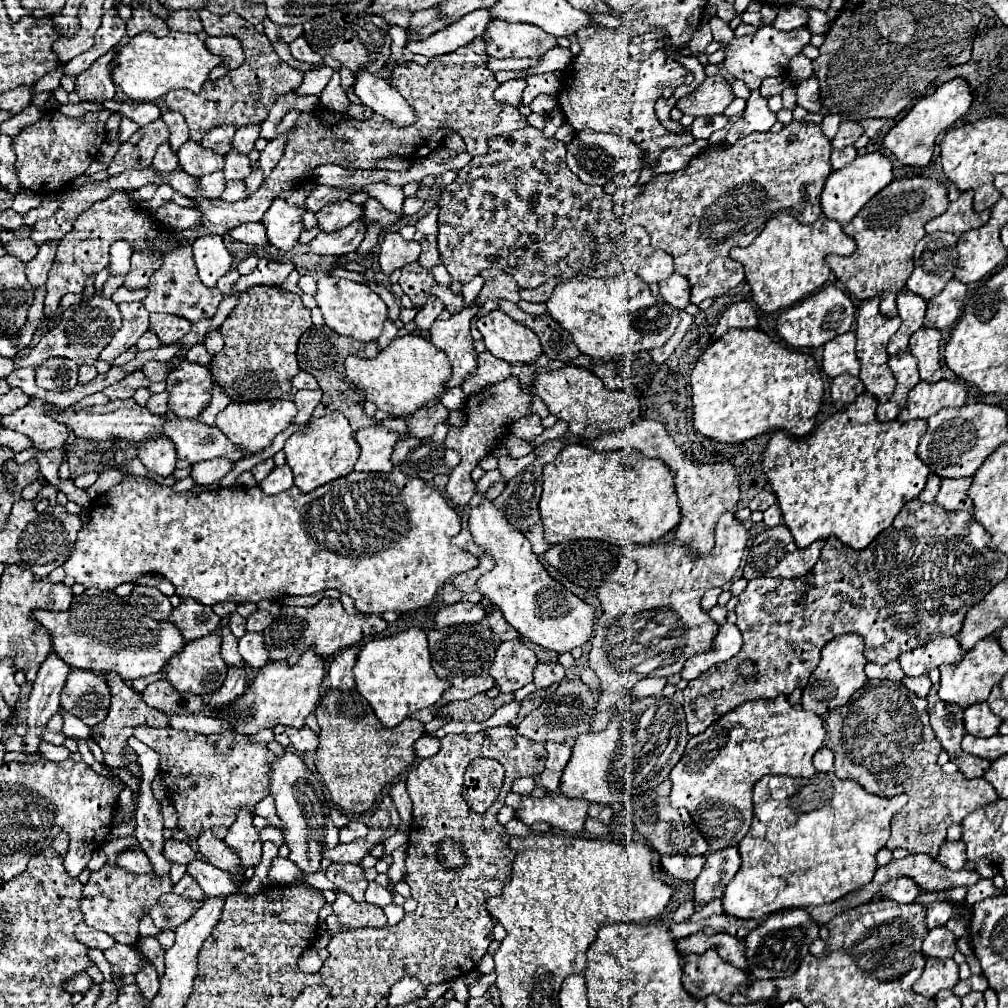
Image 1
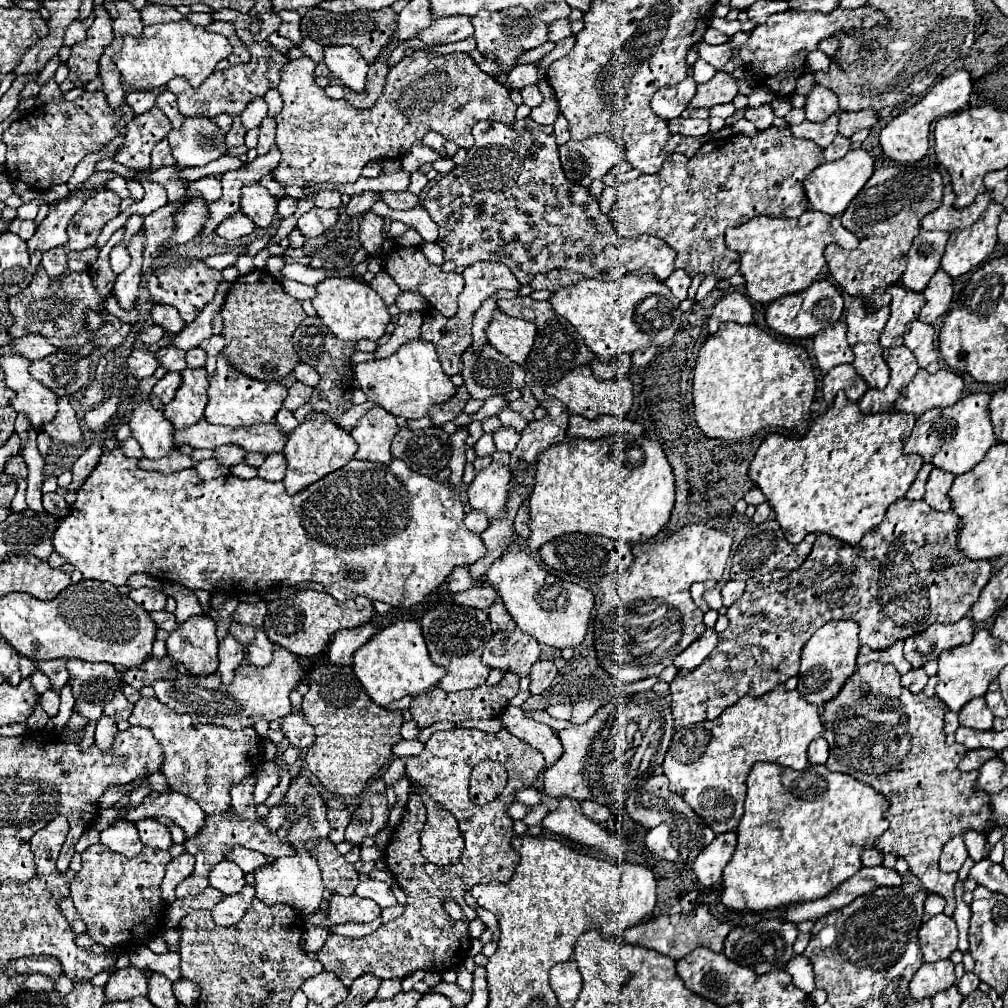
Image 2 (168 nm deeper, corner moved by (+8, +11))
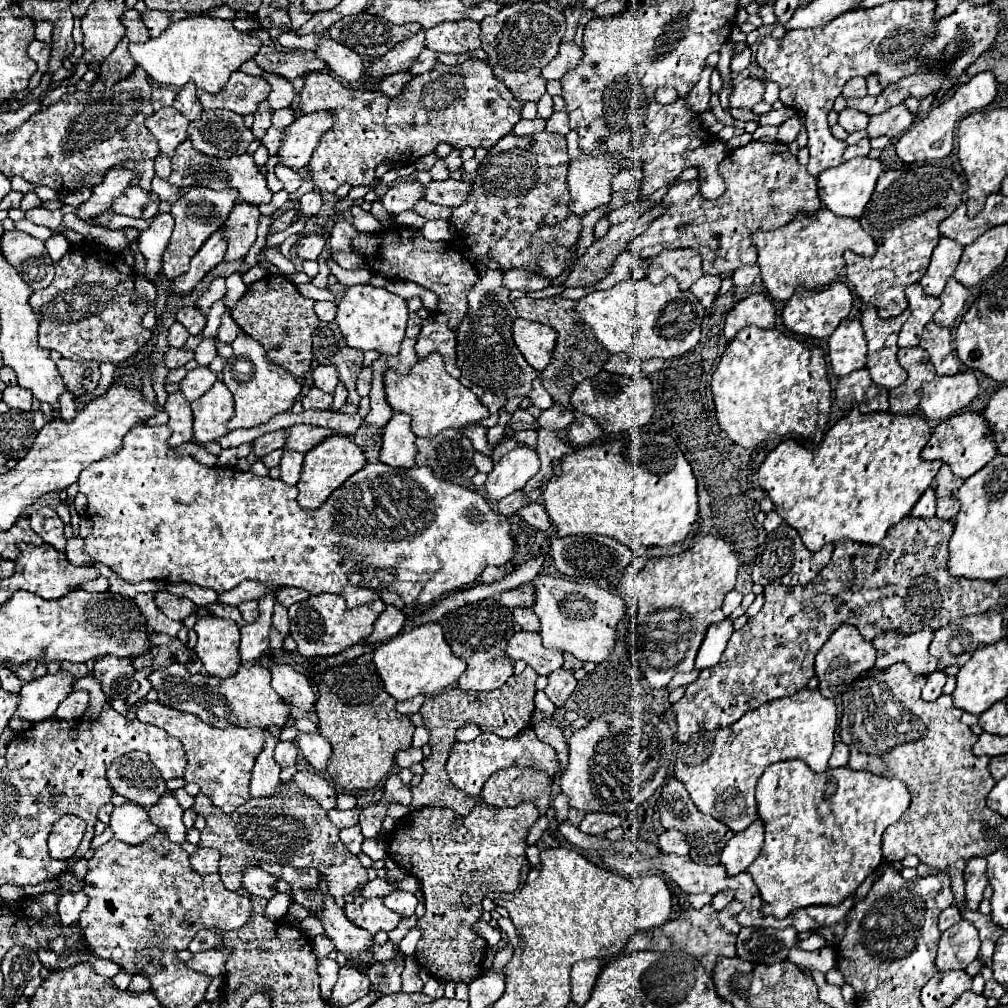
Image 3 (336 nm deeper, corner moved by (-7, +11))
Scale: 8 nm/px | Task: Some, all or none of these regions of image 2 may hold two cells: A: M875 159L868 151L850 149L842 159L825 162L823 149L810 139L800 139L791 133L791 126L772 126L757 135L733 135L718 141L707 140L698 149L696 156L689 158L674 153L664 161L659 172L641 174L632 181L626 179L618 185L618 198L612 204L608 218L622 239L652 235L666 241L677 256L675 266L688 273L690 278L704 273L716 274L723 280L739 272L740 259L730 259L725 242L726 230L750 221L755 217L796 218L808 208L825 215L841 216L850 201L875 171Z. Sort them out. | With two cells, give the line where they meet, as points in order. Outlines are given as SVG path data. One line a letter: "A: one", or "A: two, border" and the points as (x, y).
A: two, border (824, 162), (802, 182), (810, 207)

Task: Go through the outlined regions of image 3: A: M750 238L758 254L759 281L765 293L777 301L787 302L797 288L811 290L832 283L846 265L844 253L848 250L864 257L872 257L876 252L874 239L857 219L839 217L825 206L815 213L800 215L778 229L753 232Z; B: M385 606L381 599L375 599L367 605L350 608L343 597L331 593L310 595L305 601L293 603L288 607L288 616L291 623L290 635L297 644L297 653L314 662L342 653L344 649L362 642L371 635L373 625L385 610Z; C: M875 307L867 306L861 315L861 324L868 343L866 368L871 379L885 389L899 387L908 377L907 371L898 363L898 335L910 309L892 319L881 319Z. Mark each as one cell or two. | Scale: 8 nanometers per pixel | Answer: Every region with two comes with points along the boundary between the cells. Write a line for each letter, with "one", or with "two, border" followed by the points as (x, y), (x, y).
A: one
B: one
C: one

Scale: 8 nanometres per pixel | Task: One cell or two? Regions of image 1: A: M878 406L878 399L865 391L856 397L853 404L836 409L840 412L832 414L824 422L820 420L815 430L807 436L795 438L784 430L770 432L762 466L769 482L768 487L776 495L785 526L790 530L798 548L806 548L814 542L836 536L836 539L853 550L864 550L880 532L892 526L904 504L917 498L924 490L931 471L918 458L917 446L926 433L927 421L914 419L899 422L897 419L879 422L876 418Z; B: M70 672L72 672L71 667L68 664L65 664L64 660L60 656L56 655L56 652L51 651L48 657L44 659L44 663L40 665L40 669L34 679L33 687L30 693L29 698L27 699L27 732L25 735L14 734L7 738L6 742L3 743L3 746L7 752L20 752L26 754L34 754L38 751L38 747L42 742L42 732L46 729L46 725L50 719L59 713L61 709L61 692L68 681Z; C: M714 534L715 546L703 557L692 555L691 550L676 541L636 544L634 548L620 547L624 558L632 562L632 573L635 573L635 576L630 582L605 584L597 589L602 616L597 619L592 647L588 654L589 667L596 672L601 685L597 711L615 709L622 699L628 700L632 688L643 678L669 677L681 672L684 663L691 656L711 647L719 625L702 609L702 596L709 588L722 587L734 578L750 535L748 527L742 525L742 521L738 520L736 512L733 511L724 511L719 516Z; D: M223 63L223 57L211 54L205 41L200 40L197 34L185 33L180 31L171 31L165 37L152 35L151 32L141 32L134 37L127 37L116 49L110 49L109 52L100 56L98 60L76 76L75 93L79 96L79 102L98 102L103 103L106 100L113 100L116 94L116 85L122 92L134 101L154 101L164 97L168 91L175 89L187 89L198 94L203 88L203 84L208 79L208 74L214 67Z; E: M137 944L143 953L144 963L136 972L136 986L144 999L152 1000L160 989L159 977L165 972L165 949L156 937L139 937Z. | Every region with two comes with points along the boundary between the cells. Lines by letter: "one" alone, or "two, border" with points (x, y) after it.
A: one
B: one
C: one
D: two, border (115, 49), (110, 62), (111, 79), (115, 85)
E: two, border (144, 959), (146, 958), (152, 964), (158, 977)

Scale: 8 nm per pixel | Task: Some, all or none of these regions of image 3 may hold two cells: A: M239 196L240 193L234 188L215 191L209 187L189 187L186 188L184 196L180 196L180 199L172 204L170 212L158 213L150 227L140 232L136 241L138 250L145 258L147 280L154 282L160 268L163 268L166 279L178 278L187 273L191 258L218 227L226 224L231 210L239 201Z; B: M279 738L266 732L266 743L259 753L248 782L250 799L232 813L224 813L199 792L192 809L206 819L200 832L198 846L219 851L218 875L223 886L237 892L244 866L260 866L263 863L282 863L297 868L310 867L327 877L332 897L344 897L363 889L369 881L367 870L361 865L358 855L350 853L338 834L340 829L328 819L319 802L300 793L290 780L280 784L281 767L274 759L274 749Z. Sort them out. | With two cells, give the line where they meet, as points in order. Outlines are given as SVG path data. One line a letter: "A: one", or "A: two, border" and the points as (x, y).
A: two, border (170, 212), (173, 225), (162, 254), (162, 267)
B: two, border (280, 784), (279, 795), (250, 798)

